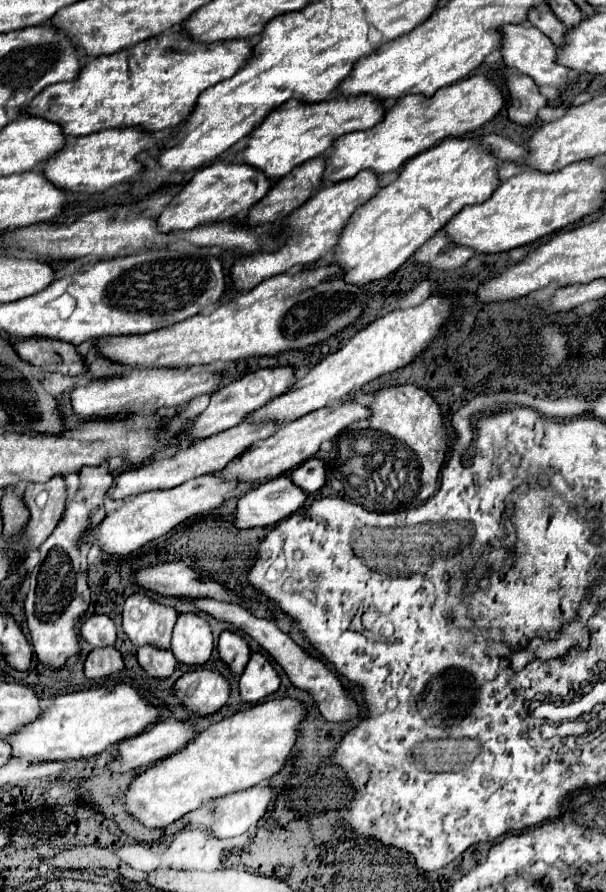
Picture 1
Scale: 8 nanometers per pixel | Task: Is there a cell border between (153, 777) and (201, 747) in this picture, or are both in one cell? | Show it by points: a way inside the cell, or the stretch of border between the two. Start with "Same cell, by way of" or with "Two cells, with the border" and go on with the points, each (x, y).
Same cell, by way of (180, 771)

